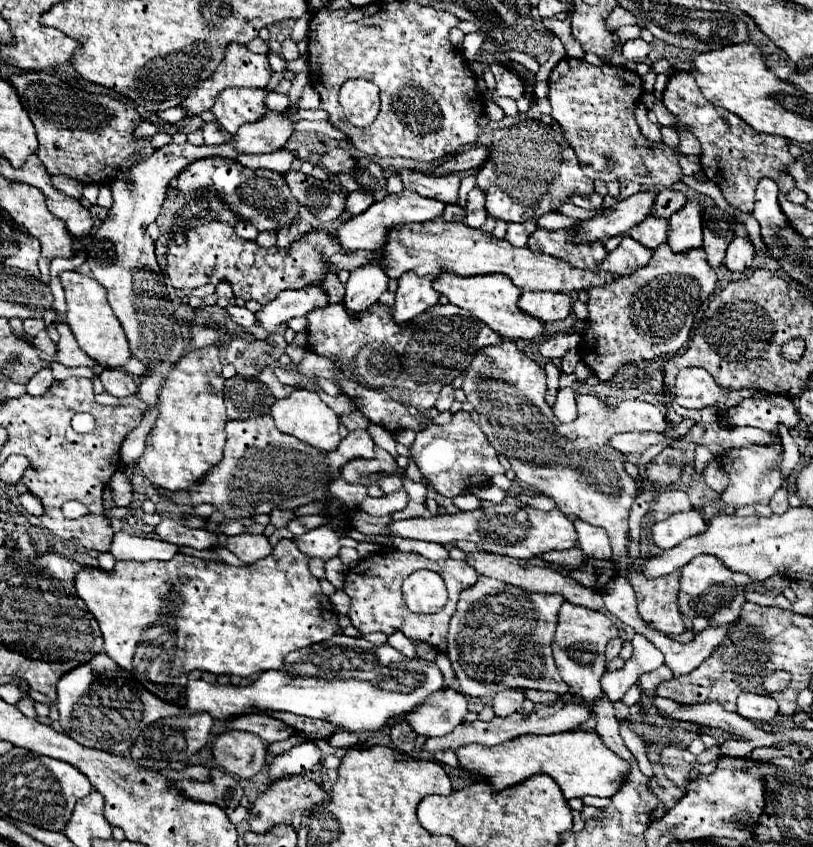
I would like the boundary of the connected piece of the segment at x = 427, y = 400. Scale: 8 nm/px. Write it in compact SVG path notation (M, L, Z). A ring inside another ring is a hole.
M343 302L317 308L307 316L309 348L321 356L339 358L341 370L347 374L345 378L373 390L383 390L399 404L423 412L435 406L441 386L459 376L471 364L477 350L503 342L497 332L455 304L437 304L407 324L395 324L391 312L391 306L379 302L363 314L347 314Z

